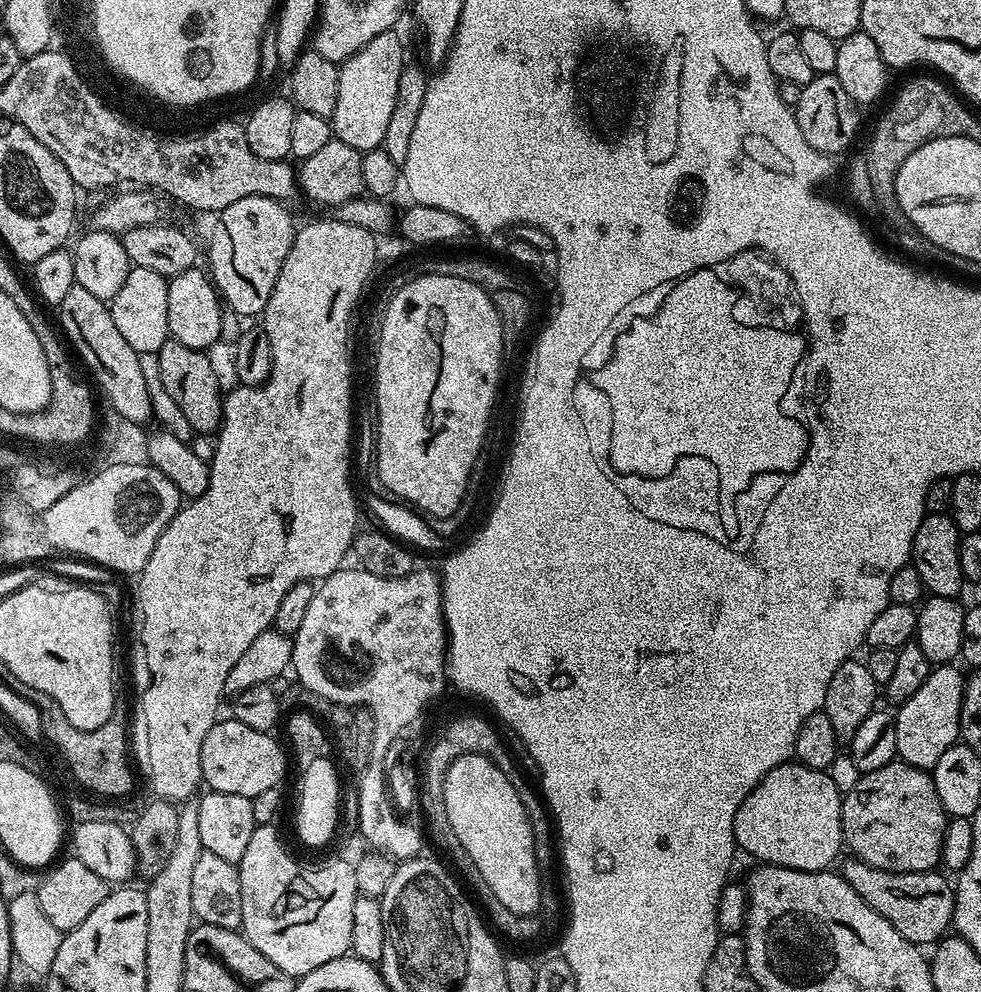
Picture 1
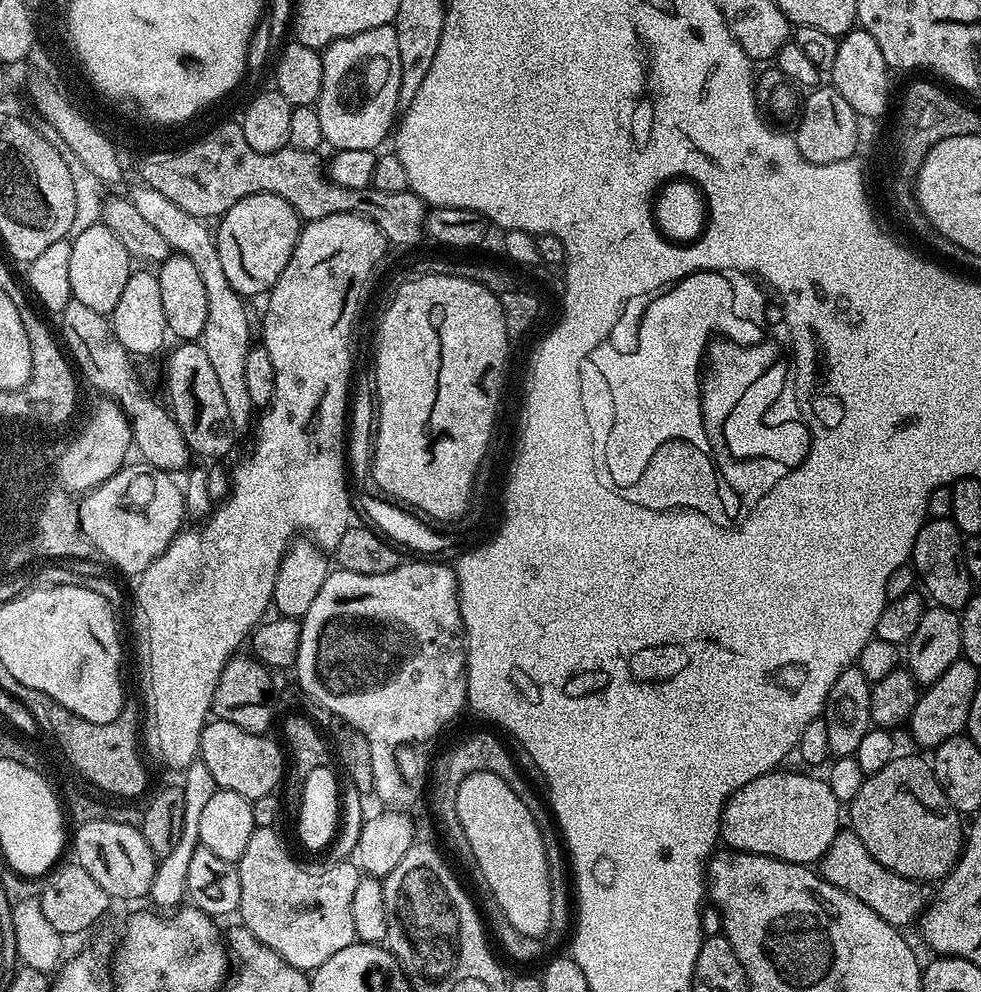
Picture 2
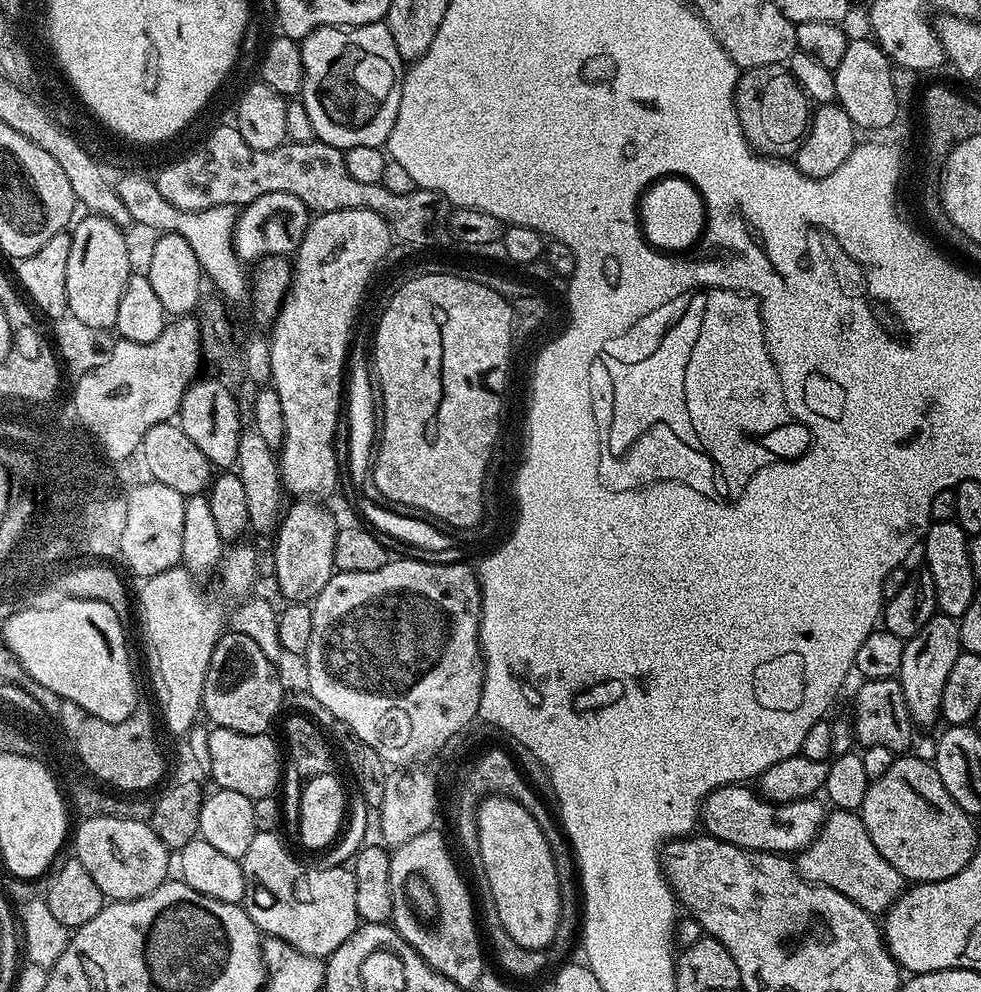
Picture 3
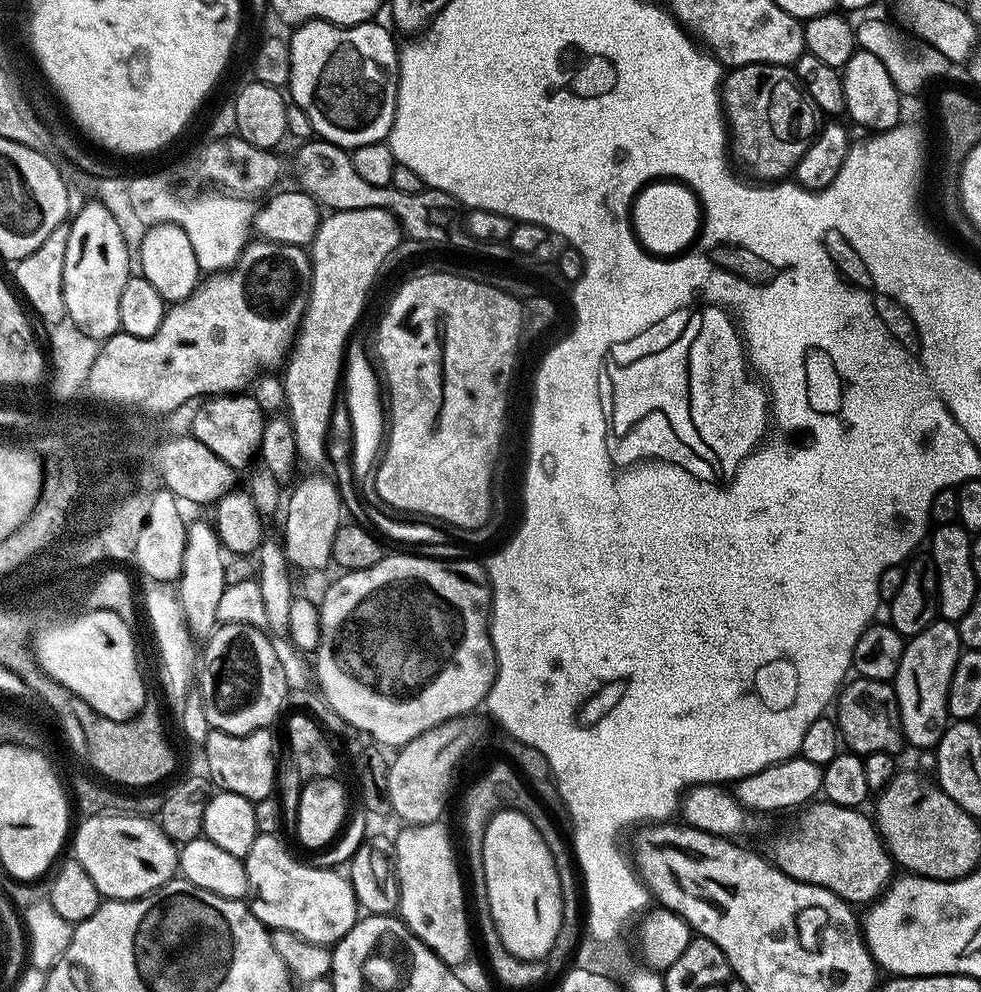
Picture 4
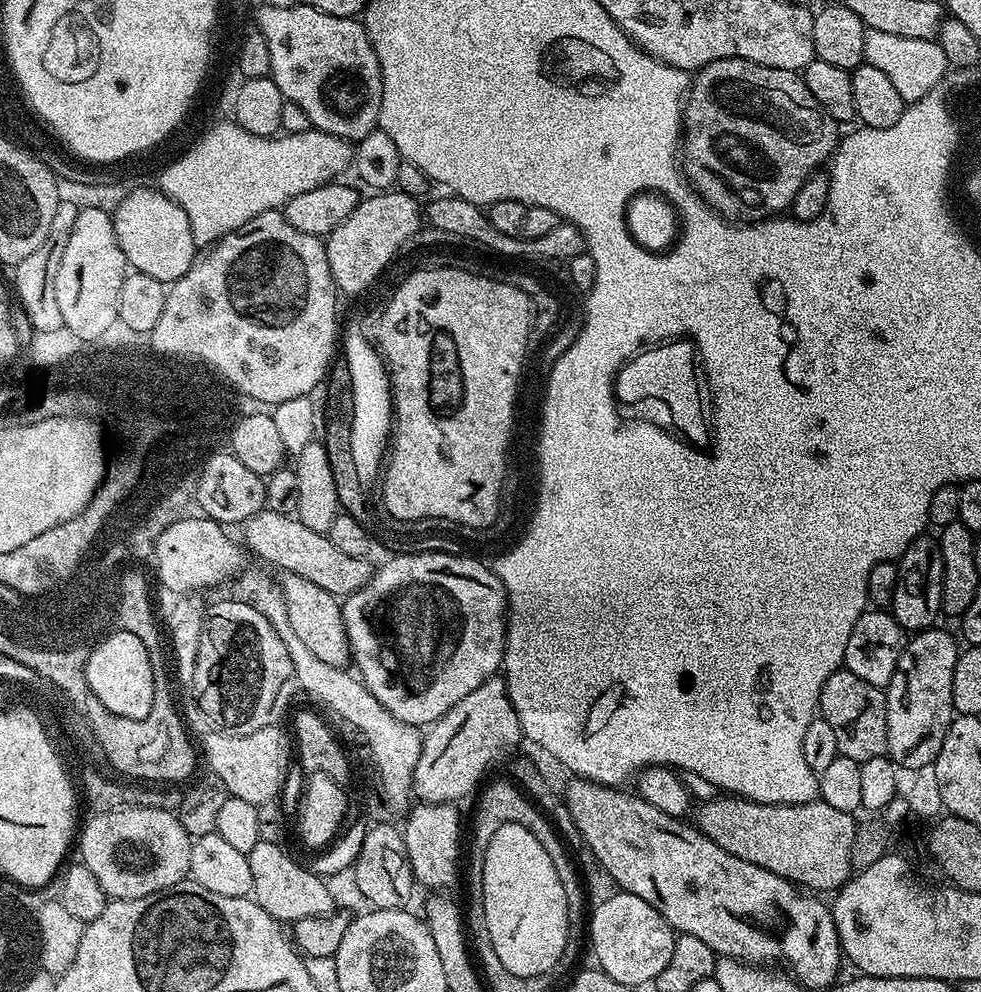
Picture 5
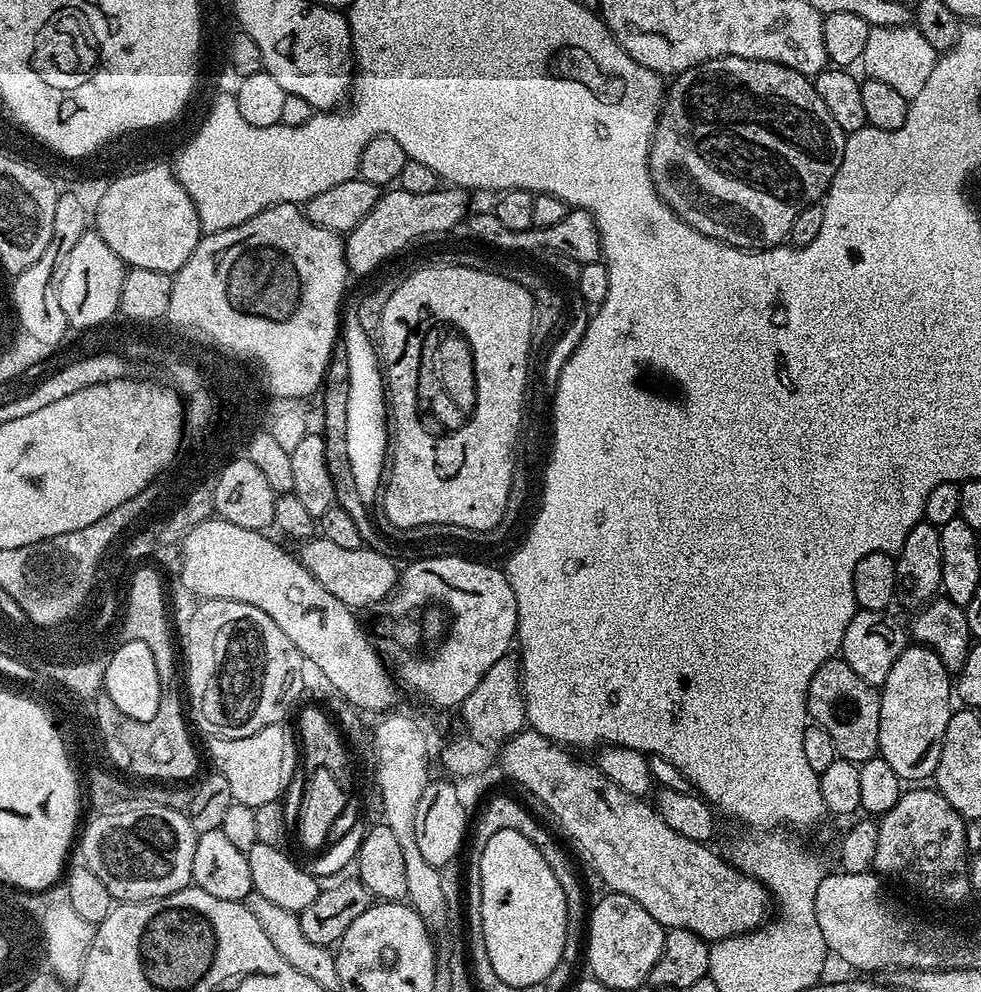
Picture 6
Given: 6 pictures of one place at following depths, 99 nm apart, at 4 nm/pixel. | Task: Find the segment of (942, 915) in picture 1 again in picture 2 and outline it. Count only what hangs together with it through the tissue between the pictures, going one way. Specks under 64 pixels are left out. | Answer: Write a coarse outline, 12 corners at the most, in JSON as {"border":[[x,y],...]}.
{"border":[[841,830],[818,871],[886,922],[915,925],[925,885]]}

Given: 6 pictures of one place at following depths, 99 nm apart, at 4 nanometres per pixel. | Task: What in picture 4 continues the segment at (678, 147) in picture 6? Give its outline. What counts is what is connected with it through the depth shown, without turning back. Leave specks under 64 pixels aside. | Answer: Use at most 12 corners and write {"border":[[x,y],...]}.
{"border":[[741,64],[719,103],[730,148],[791,177],[818,109],[782,64]]}

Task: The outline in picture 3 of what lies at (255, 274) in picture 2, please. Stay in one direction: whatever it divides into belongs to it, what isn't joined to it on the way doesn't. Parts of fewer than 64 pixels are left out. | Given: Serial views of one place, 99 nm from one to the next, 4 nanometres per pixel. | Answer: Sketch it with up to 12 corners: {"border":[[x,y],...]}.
{"border":[[294,194],[243,205],[234,247],[241,262],[300,247],[310,210]]}

